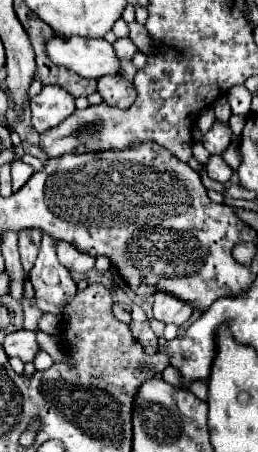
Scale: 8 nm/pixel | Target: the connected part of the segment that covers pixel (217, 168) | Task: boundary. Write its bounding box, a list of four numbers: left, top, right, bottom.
[207,156,233,184]

